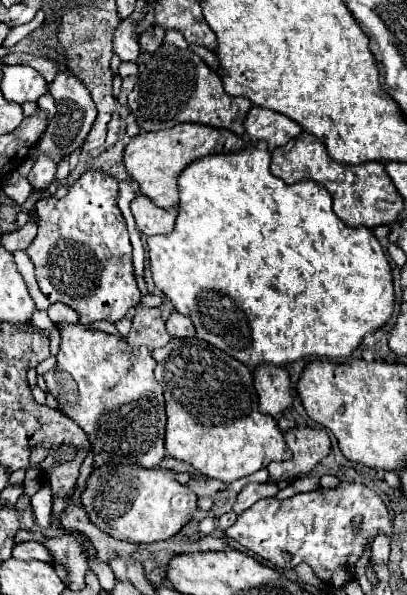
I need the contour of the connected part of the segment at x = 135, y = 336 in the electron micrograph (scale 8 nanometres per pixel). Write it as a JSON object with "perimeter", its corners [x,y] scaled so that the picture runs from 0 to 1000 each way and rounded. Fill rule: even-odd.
{"perimeter":[[[334,514],[334,531],[324,538],[310,575],[319,582],[359,582],[364,588],[408,582],[418,575],[418,565],[408,558],[408,541],[398,538],[393,521]]]}

